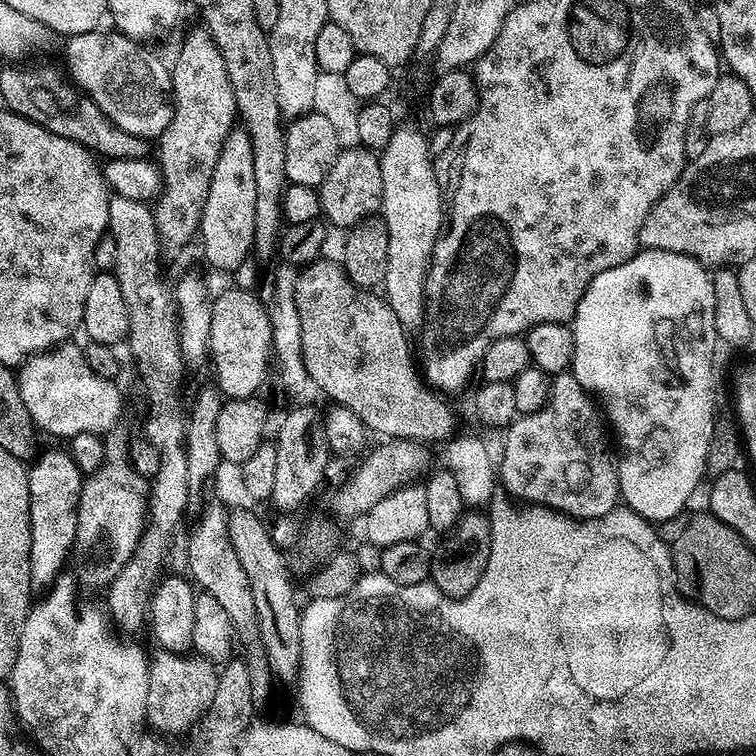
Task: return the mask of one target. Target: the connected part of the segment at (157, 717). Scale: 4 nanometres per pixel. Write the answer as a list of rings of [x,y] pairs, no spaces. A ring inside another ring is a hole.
[[[156,650],[148,661],[146,720],[157,733],[187,733],[210,710],[218,686],[218,668],[205,656]]]

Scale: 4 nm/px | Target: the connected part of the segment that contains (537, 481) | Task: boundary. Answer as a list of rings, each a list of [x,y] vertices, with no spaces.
[[[571,371],[559,372],[551,377],[551,382],[546,406],[517,415],[515,422],[503,433],[504,453],[498,456],[499,483],[503,491],[517,501],[530,500],[526,502],[547,506],[577,522],[602,520],[618,506],[620,483],[616,477],[617,461],[608,453],[608,436],[604,433],[606,424],[601,409]]]

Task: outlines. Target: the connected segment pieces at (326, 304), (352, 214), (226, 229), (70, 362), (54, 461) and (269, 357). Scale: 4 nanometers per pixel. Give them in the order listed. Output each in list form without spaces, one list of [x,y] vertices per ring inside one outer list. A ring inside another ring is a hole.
[[[327,258],[315,260],[312,264],[305,264],[296,273],[296,285],[294,286],[294,302],[298,310],[298,318],[302,321],[302,358],[306,362],[306,370],[310,374],[310,378],[316,383],[317,389],[332,399],[333,405],[345,408],[346,410],[354,410],[354,414],[358,414],[358,418],[362,418],[362,422],[367,426],[369,433],[380,435],[380,438],[391,438],[393,440],[414,440],[417,442],[425,442],[424,440],[440,440],[444,442],[453,435],[452,429],[452,412],[420,381],[420,372],[416,369],[416,364],[412,361],[412,348],[408,345],[409,333],[406,331],[402,321],[398,318],[398,314],[394,314],[394,310],[388,305],[383,295],[377,294],[372,290],[357,288],[355,284],[348,281],[348,276],[344,272],[343,267],[339,263],[336,264]]]
[[[359,146],[345,147],[318,189],[323,219],[333,229],[351,230],[364,220],[375,217],[381,211],[383,185],[379,155]]]
[[[243,126],[233,127],[231,134],[222,142],[222,154],[218,154],[218,166],[214,166],[214,178],[210,178],[210,194],[206,194],[206,202],[200,219],[198,244],[204,247],[204,256],[216,268],[228,274],[235,273],[249,259],[252,243],[257,243],[256,227],[254,226],[254,198],[256,197],[254,150],[251,136]]]
[[[66,342],[47,354],[29,359],[19,369],[20,393],[30,418],[41,433],[71,438],[78,434],[100,436],[120,420],[124,412],[124,396],[116,380],[103,380],[86,366],[83,347]]]
[[[71,451],[44,452],[31,461],[28,468],[30,486],[30,578],[37,589],[44,590],[54,584],[56,577],[65,571],[64,563],[68,560],[68,551],[73,551],[76,543],[80,492],[84,488],[82,474],[72,460]]]
[[[231,286],[212,301],[210,318],[210,358],[216,366],[215,385],[220,395],[237,400],[256,396],[268,376],[268,364],[273,363],[272,317],[269,309],[255,296],[255,291]]]

